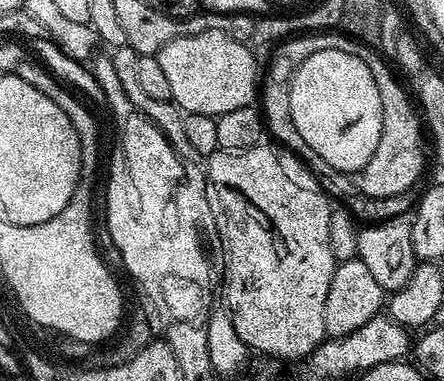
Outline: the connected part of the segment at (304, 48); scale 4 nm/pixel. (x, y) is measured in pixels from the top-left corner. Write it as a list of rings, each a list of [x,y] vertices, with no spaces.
[[[300,33],[289,37],[275,48],[268,68],[263,68],[262,82],[258,87],[258,106],[264,116],[264,125],[269,136],[273,135],[279,146],[289,150],[297,157],[309,154],[306,141],[302,141],[298,129],[294,129],[294,121],[290,117],[290,85],[297,69],[306,61],[306,57],[314,57],[314,53],[322,53],[322,49],[349,50],[349,36],[343,33]]]

